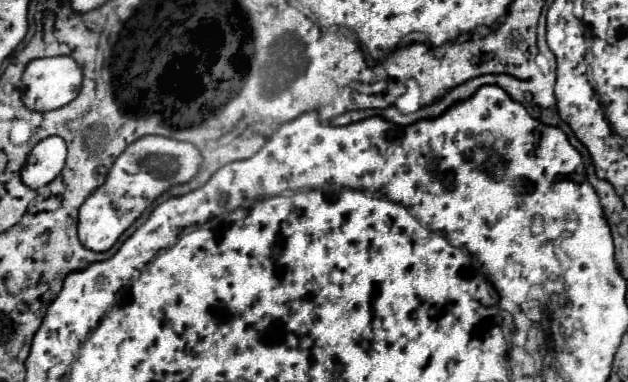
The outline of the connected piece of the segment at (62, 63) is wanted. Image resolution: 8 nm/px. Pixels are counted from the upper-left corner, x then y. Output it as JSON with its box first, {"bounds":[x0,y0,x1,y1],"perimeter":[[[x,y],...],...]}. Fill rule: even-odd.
{"bounds":[22,56,82,112],"perimeter":[[[54,56],[54,58],[36,58],[32,60],[22,74],[22,102],[26,108],[36,112],[48,112],[62,108],[72,102],[82,84],[82,72],[78,64],[70,56]]]}

